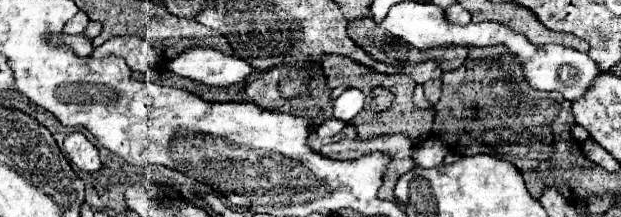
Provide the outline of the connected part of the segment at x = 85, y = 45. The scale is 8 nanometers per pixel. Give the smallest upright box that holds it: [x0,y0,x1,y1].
[52,33,94,57]

